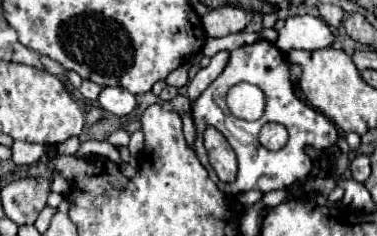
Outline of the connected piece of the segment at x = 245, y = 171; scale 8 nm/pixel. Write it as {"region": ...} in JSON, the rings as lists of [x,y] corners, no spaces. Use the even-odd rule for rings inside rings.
{"region":[[[257,40],[257,42],[253,42],[253,44],[249,44],[249,46],[241,46],[241,48],[237,48],[237,50],[233,50],[231,52],[231,58],[229,58],[229,64],[225,66],[225,70],[223,70],[223,74],[207,88],[207,94],[201,94],[201,98],[193,104],[193,108],[191,108],[191,112],[193,112],[193,122],[195,122],[195,128],[197,128],[197,156],[199,156],[199,162],[207,168],[207,172],[209,172],[209,176],[213,178],[213,182],[219,186],[219,190],[225,190],[227,194],[231,194],[231,196],[237,196],[237,194],[241,194],[241,192],[247,192],[247,190],[261,190],[261,192],[271,192],[271,190],[279,190],[279,188],[287,188],[287,186],[291,186],[293,182],[297,182],[297,180],[303,180],[307,174],[309,174],[309,170],[311,170],[311,158],[309,158],[309,154],[307,154],[307,148],[329,148],[335,140],[337,140],[337,130],[335,130],[335,126],[331,124],[331,120],[327,118],[327,116],[323,116],[321,112],[317,112],[315,108],[311,108],[309,104],[305,104],[305,102],[301,102],[297,96],[295,96],[295,92],[293,92],[293,84],[291,84],[291,78],[289,78],[289,62],[285,62],[285,58],[287,56],[281,56],[281,52],[277,52],[277,48],[275,48],[275,44],[269,44],[267,40]],[[239,82],[249,82],[249,84],[255,84],[257,88],[261,88],[263,90],[263,94],[265,94],[265,110],[263,110],[263,116],[257,120],[257,122],[249,122],[255,130],[255,140],[251,142],[251,144],[241,144],[229,130],[225,130],[225,126],[223,126],[223,122],[225,122],[225,114],[223,114],[223,108],[221,106],[225,106],[225,94],[235,86],[235,84],[239,84]],[[267,122],[277,122],[277,124],[283,124],[285,128],[287,128],[287,132],[289,132],[289,142],[285,144],[285,148],[281,148],[279,150],[279,160],[283,160],[283,152],[285,152],[285,170],[283,172],[259,172],[259,170],[255,170],[255,164],[261,164],[261,166],[269,166],[271,164],[271,152],[259,152],[259,144],[257,144],[257,134],[259,134],[259,130],[267,124]],[[207,128],[217,128],[225,138],[227,138],[227,142],[231,144],[231,148],[235,150],[235,154],[237,154],[237,160],[239,160],[239,172],[237,172],[237,178],[235,178],[235,182],[231,182],[231,184],[225,184],[225,182],[221,182],[219,178],[217,178],[217,174],[215,174],[215,170],[211,168],[211,164],[209,164],[209,156],[207,156],[207,150],[205,150],[205,146],[203,146],[203,132],[207,130]]]}

